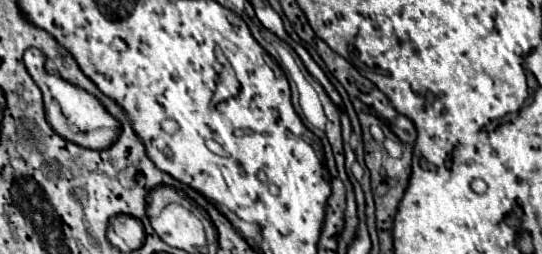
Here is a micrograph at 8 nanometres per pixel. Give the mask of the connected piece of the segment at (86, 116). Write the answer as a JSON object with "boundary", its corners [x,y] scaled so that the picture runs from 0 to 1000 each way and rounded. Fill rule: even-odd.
{"boundary":[[[65,185],[50,193],[42,217],[42,240],[61,319],[65,319],[68,343],[76,350],[83,413],[90,413],[90,406],[101,390],[101,398],[113,413],[116,453],[124,461],[124,484],[127,484],[127,500],[131,500],[135,524],[157,524],[157,516],[175,516],[175,508],[190,508],[190,500],[197,500],[197,508],[220,508],[220,500],[223,500],[220,469],[208,461],[208,453],[194,429],[194,413],[190,413],[175,374],[168,374],[164,358],[157,358],[157,350],[149,350],[149,343],[142,343],[142,335],[135,335],[135,327],[120,327],[120,311],[113,311],[109,295],[87,280],[87,272],[83,272],[83,217],[79,217],[76,193]],[[70,201],[72,217],[76,217],[76,232],[70,228]]]}

